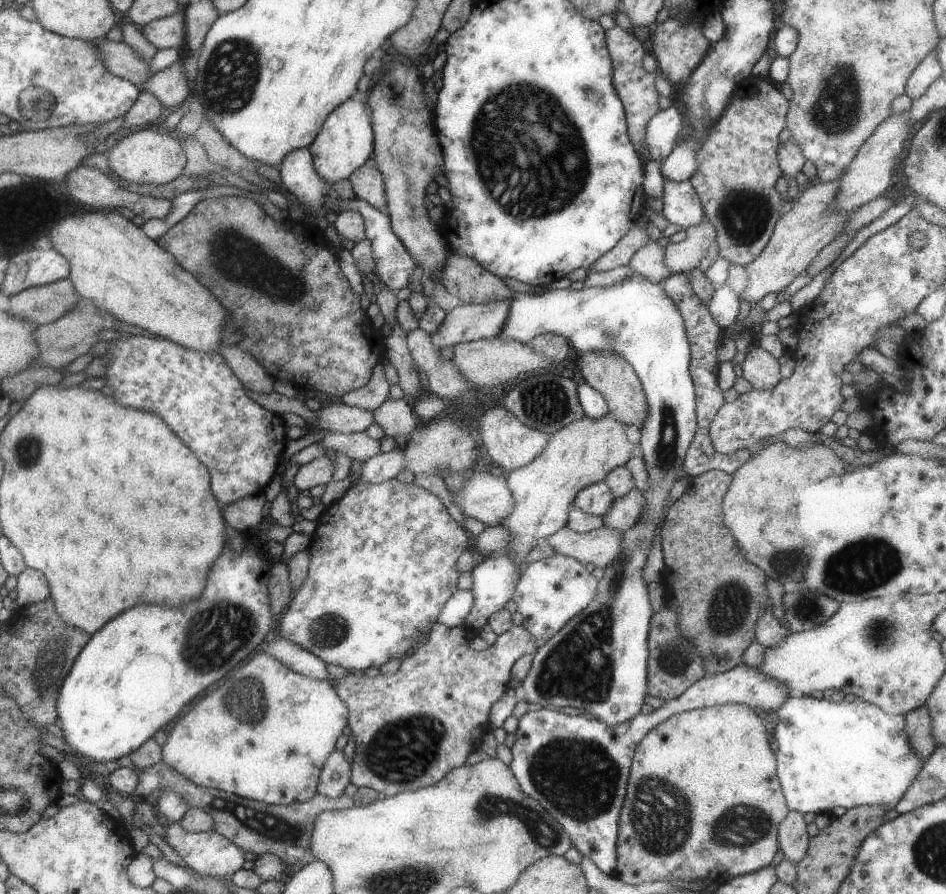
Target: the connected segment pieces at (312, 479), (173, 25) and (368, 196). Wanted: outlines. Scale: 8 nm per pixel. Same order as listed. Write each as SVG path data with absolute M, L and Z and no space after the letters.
M327 454L313 458L311 462L299 467L293 478L293 484L301 494L307 493L309 488L317 484L326 484L334 472L333 459L327 457Z
M179 8L169 16L155 19L140 28L145 40L157 49L179 49L185 38L183 26L183 8Z
M373 158L361 168L355 169L348 179L357 199L370 203L377 210L385 210L387 204L385 180Z

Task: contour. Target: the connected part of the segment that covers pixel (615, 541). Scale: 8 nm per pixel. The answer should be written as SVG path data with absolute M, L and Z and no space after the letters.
M563 525L542 543L549 544L558 555L571 557L584 565L590 563L602 569L610 565L623 548L621 532L609 530L603 525L586 533L576 533Z

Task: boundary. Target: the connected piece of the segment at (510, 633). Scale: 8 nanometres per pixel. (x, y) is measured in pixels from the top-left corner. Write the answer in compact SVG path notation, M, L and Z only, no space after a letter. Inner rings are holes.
M435 622L427 640L412 655L402 658L393 674L369 678L351 673L333 679L339 698L351 710L348 734L352 736L355 746L350 765L353 786L367 786L385 797L425 788L441 781L450 770L463 765L469 750L479 748L482 735L490 730L487 716L491 705L505 692L511 664L523 654L534 654L538 646L523 625L513 625L500 634L489 648L481 651L468 647L470 641L467 634L470 630L462 625L447 627Z

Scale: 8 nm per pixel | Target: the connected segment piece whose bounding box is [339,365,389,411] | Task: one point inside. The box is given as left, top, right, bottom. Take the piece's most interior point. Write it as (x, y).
(368, 397)

